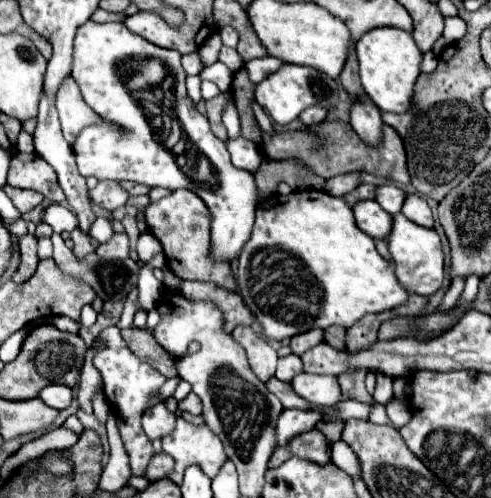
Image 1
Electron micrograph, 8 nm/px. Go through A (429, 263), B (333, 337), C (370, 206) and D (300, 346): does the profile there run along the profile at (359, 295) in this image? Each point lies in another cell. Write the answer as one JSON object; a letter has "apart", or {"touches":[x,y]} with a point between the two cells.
{"A":{"touches":[397,279]},"B":{"touches":[331,326]},"C":{"touches":[358,227]},"D":{"touches":[305,331]}}

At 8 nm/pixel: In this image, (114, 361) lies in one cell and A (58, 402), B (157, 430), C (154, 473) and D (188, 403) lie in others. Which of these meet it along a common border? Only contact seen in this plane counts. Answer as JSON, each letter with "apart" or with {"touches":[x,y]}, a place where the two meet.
{"A":"apart","B":{"touches":[141,424]},"C":{"touches":[148,463]},"D":"apart"}

